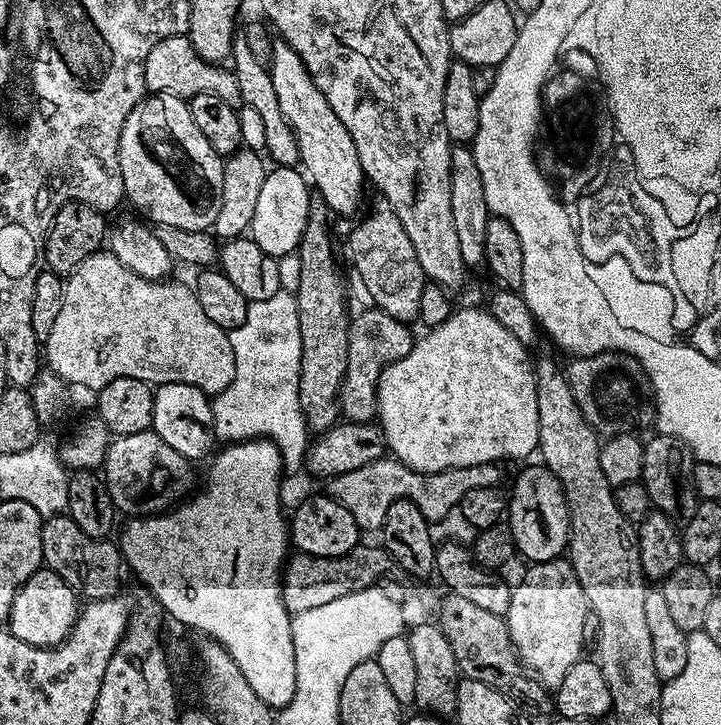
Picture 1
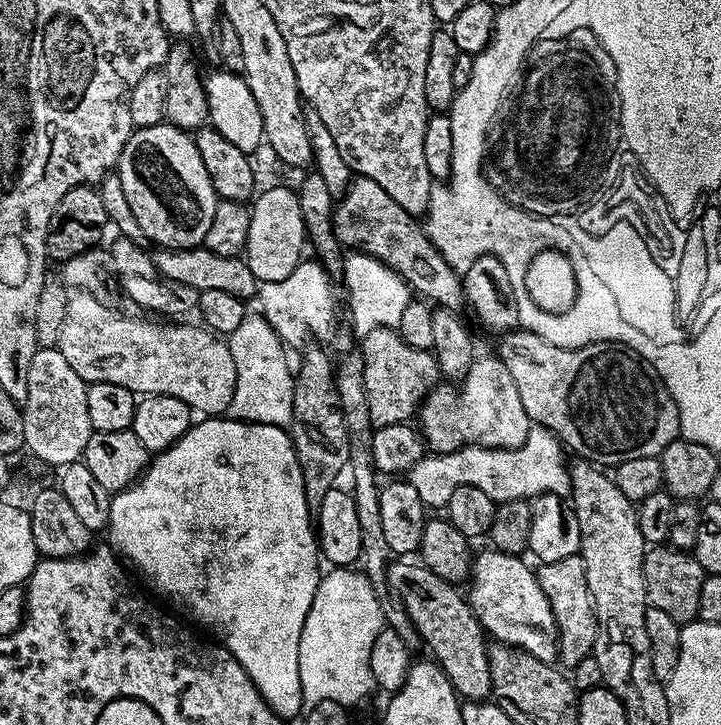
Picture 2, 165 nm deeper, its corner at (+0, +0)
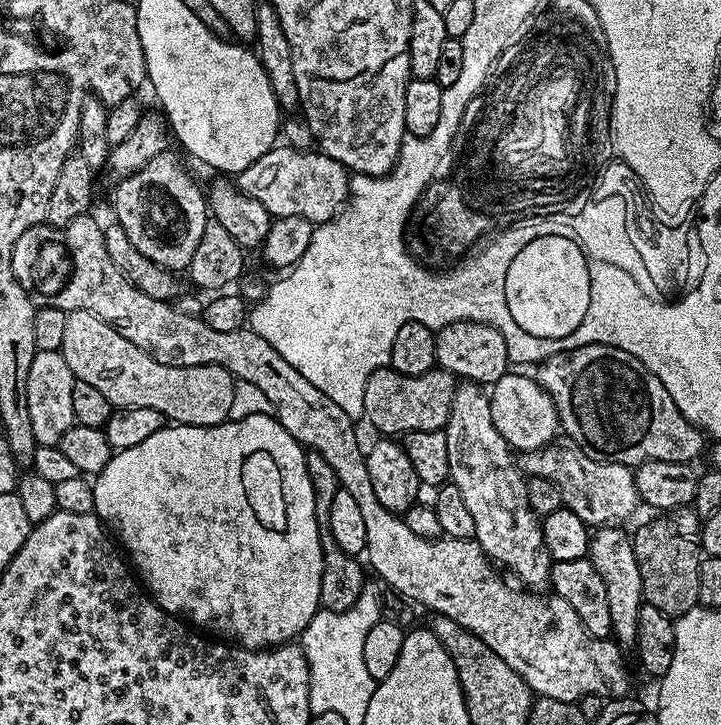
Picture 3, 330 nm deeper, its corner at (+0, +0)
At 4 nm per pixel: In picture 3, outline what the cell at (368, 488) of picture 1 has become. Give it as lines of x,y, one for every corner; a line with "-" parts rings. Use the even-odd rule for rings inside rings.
560,438
545,448
523,453
518,463
525,477
537,476
556,484
563,507
574,510
574,514
589,526
612,526
624,522
620,520
626,519
636,507
641,507
636,474
629,465
592,460
582,454
573,440

